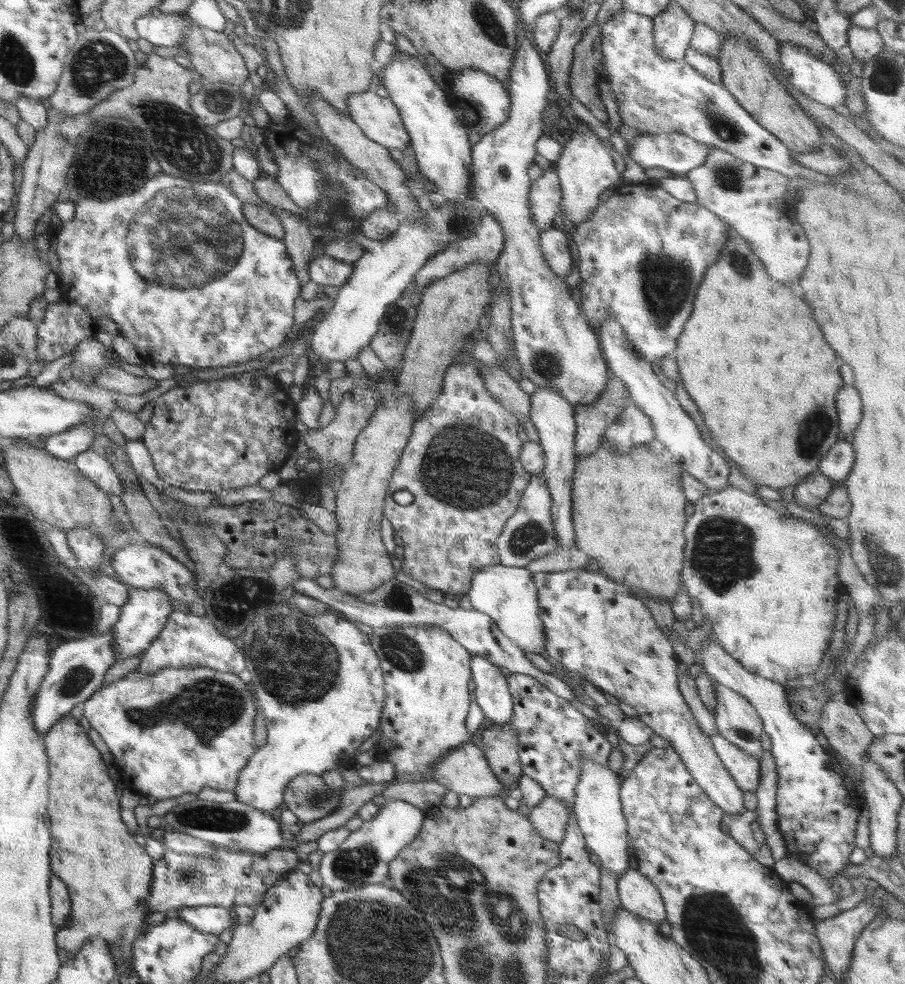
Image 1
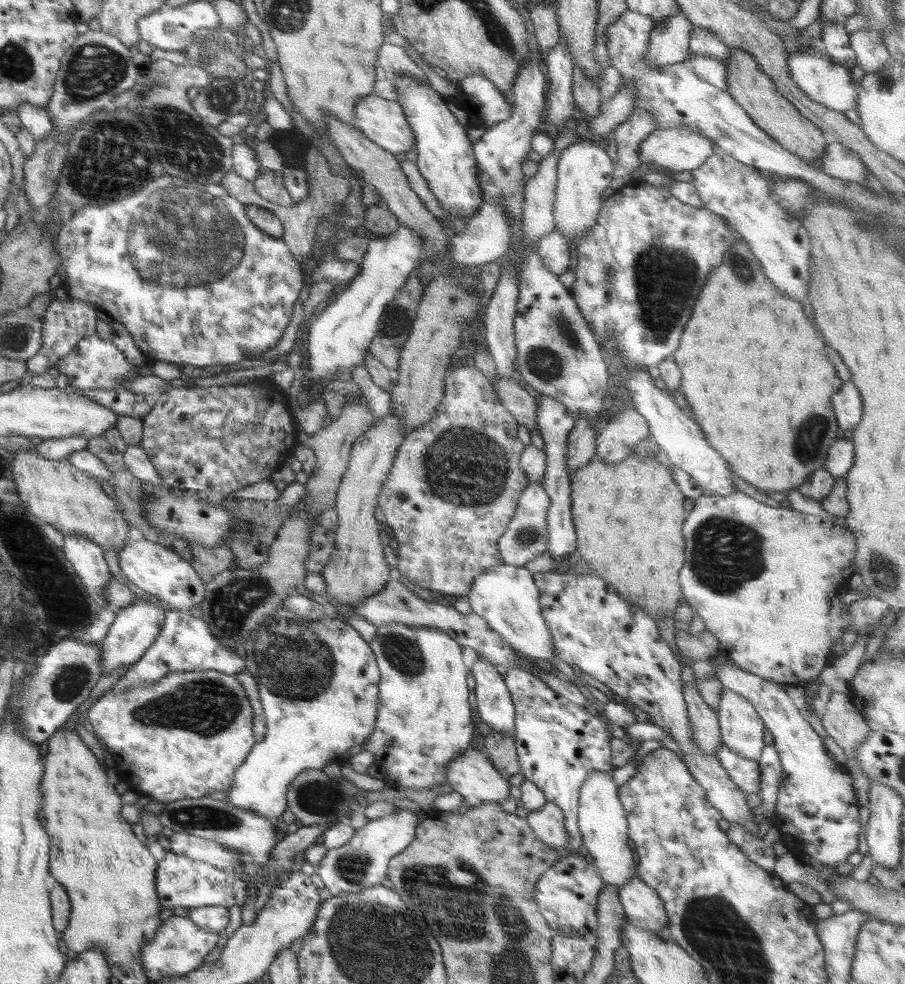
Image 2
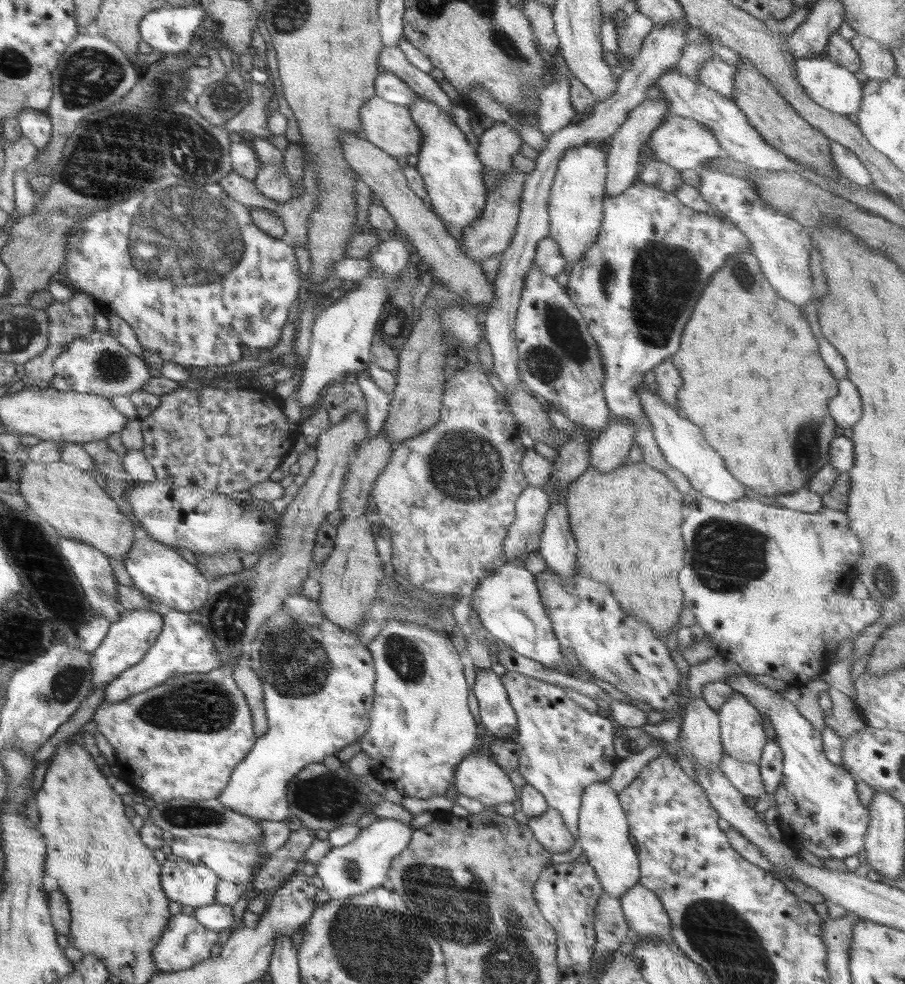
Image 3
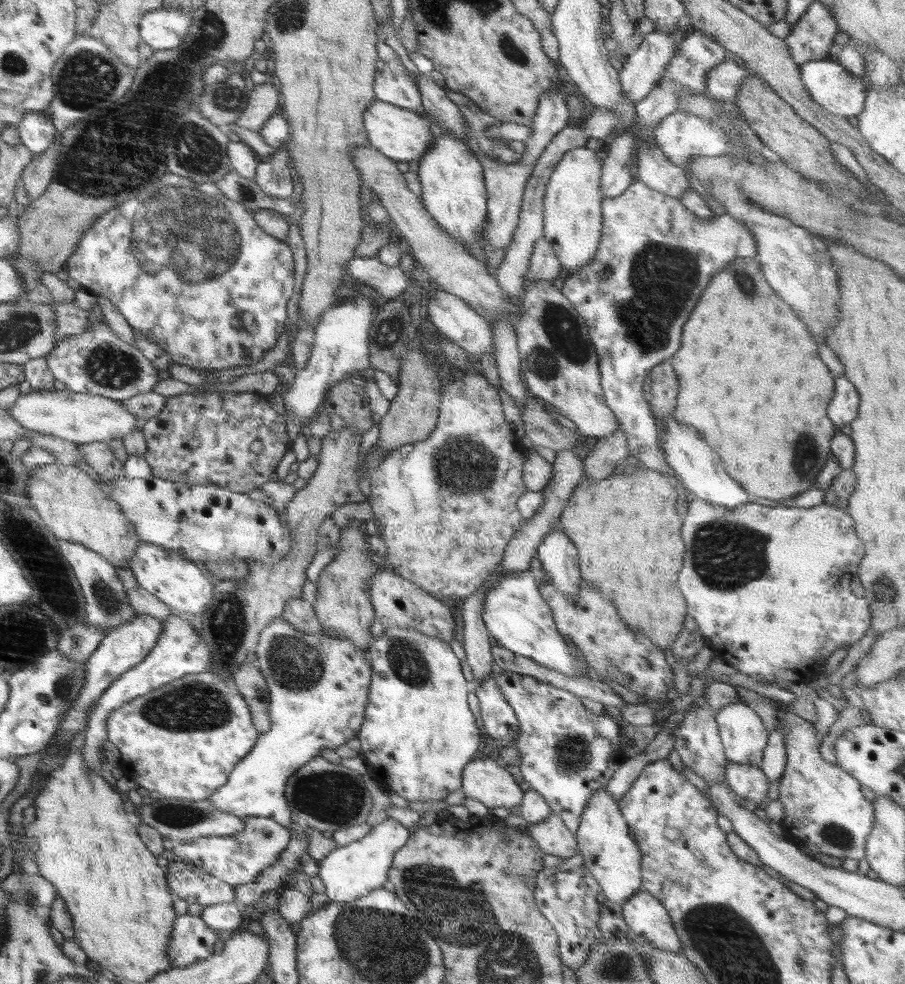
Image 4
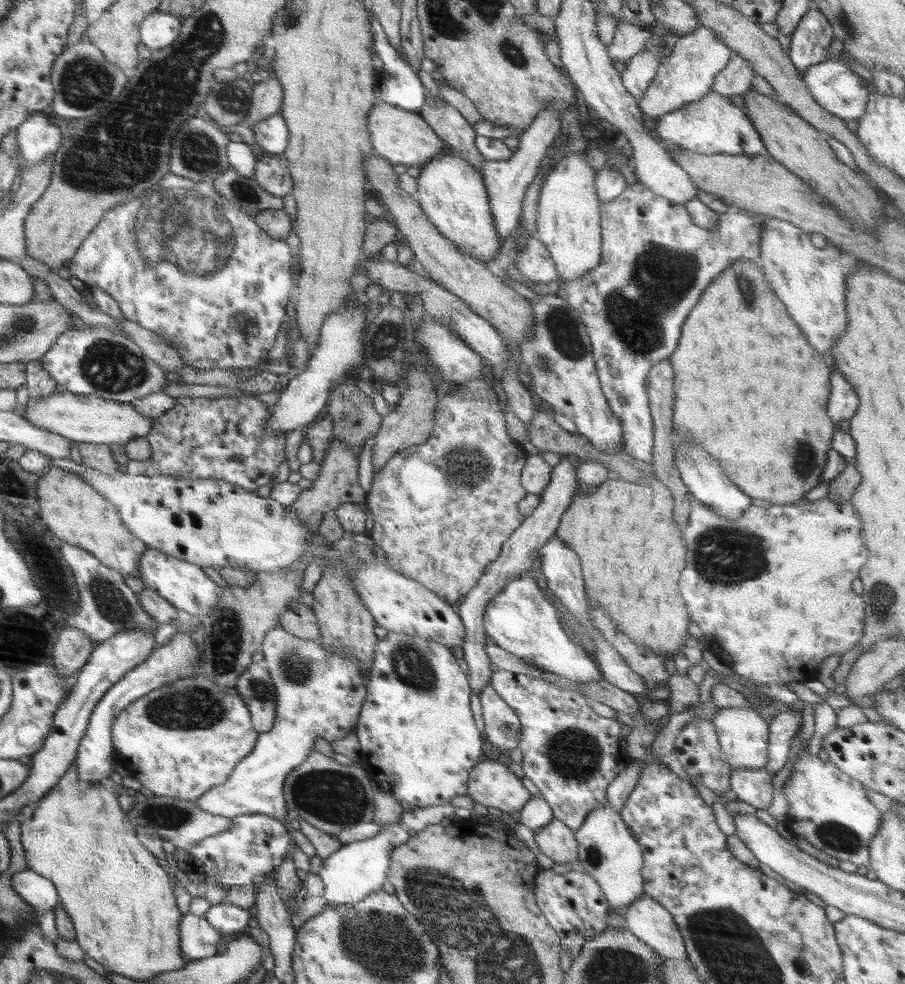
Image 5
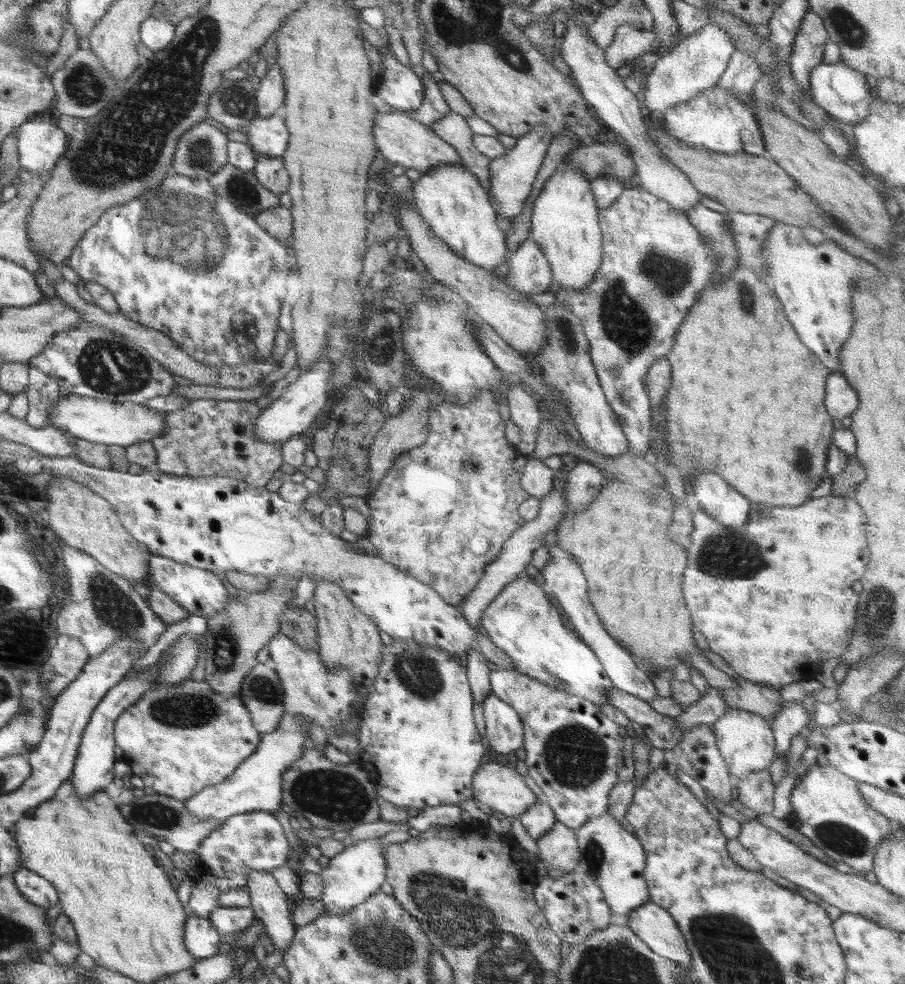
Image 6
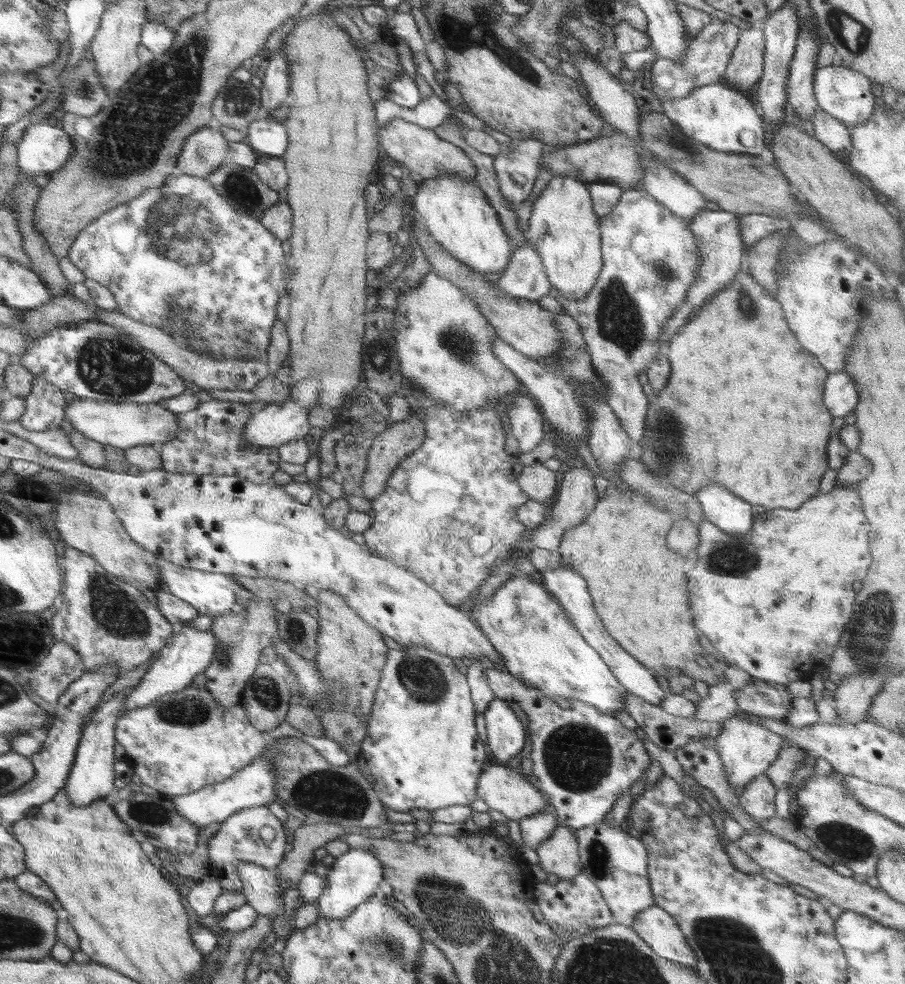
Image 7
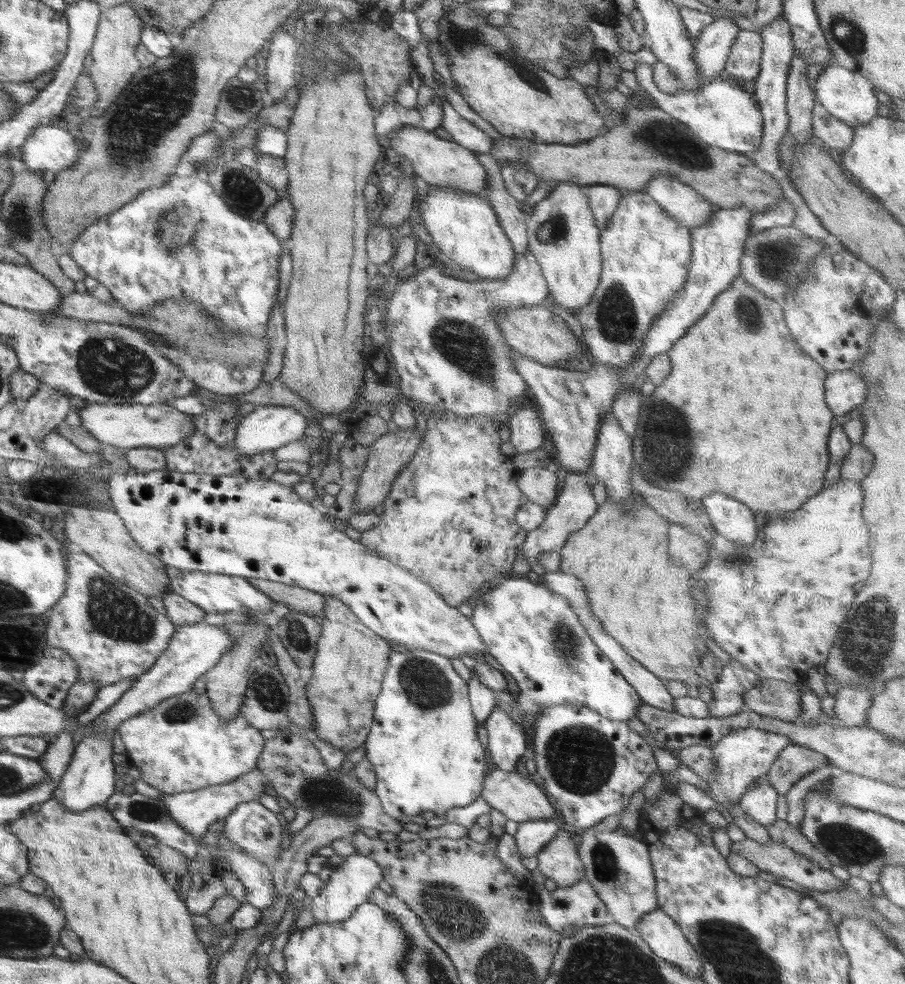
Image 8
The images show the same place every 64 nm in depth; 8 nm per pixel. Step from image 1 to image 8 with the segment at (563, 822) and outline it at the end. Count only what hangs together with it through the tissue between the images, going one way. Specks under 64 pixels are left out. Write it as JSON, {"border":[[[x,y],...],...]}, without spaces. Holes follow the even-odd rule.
{"border":[[[559,830],[537,856],[537,868],[546,878],[554,880],[557,888],[570,888],[574,882],[585,878],[585,868],[577,845],[578,841],[573,835]]]}

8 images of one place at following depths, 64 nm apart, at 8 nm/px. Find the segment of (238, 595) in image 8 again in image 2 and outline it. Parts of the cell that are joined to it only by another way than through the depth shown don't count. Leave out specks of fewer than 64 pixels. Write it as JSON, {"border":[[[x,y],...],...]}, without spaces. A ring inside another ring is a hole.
{"border":[[[147,539],[128,544],[119,553],[119,566],[127,577],[128,583],[133,583],[146,593],[154,595],[172,609],[191,609],[198,606],[206,595],[206,584],[198,576],[191,563],[183,560],[171,548]]]}

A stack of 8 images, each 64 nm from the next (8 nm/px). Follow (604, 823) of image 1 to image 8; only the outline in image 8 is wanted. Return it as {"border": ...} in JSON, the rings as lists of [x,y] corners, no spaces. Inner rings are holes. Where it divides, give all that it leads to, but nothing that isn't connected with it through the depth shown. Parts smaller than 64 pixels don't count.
{"border":[[[595,826],[584,830],[577,841],[577,851],[585,868],[584,876],[604,902],[614,923],[634,930],[644,914],[659,908],[649,850],[641,840],[612,830],[596,832]]]}

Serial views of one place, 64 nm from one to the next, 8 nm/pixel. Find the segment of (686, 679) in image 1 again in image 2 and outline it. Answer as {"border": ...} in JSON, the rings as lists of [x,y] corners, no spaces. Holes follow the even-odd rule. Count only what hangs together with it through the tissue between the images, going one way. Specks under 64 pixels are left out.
{"border":[[[684,682],[682,692],[688,710],[688,724],[696,748],[708,756],[716,755],[718,746],[722,743],[717,711],[703,701],[694,683]]]}

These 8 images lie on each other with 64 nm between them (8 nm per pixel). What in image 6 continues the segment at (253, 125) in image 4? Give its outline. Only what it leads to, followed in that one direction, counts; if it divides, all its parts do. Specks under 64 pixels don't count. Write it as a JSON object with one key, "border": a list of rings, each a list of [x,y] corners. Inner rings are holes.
{"border":[[[276,63],[268,66],[267,74],[256,89],[256,119],[266,119],[284,105],[286,92],[280,66]]]}

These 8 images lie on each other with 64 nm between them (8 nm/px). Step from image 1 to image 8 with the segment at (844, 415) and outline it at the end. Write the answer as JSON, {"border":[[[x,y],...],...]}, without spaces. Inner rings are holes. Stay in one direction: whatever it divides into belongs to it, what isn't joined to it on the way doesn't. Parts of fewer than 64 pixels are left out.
{"border":[[[852,369],[827,373],[825,401],[836,417],[862,404],[866,398],[866,390],[868,390],[866,379]]]}

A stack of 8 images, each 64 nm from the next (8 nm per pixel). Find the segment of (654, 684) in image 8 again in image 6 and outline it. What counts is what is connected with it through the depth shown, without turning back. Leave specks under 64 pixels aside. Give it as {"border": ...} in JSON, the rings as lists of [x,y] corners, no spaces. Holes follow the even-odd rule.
{"border":[[[557,545],[548,550],[551,555],[550,562],[541,569],[541,574],[544,576],[543,588],[550,596],[558,600],[558,604],[562,606],[562,610],[566,612],[570,622],[572,622],[572,628],[575,629],[574,631],[579,634],[585,644],[592,648],[602,667],[604,667],[604,673],[614,683],[614,687],[638,695],[645,701],[656,698],[656,688],[650,676],[646,675],[646,671],[638,668],[636,662],[631,658],[631,654],[628,654],[627,650],[623,649],[604,628],[599,615],[596,614],[593,604],[590,602],[587,581],[583,576],[580,565]]]}

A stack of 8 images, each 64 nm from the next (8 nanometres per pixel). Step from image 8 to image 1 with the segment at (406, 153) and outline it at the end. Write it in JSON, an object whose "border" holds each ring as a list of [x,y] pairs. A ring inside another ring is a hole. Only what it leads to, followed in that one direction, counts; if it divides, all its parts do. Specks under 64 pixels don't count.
{"border":[[[372,90],[349,97],[349,118],[370,140],[387,149],[403,150],[410,144],[410,135],[402,124],[398,108]]]}

